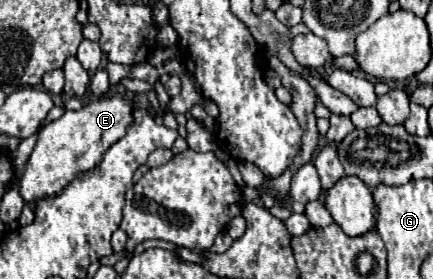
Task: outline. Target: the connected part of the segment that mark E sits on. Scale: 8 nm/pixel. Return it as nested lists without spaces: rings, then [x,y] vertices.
[[[122,94],[102,96],[92,100],[82,110],[66,110],[58,120],[52,120],[50,124],[42,126],[38,130],[38,144],[34,146],[24,174],[18,180],[18,190],[24,202],[38,202],[42,198],[58,196],[80,172],[92,170],[96,164],[100,164],[104,152],[120,140],[128,126],[132,124],[132,110],[134,106],[128,104],[128,98]]]

